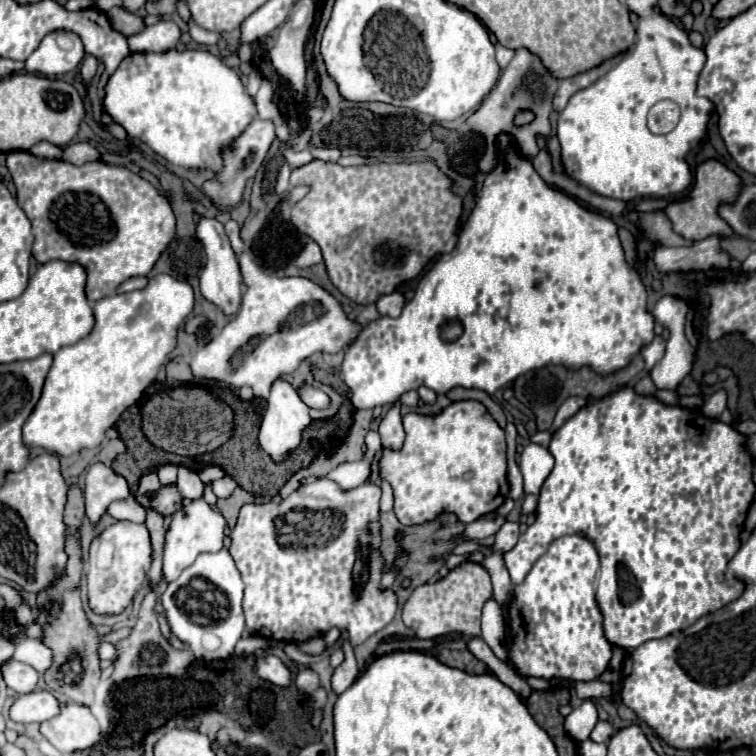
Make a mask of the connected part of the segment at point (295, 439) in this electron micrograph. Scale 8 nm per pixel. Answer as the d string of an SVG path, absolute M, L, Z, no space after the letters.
M276 379L276 383L272 383L270 389L270 397L268 397L268 409L264 413L262 419L262 427L260 427L260 447L274 459L274 461L282 461L290 451L294 451L300 445L302 439L302 431L310 425L310 415L308 415L308 405L300 399L298 389L284 381L284 379Z

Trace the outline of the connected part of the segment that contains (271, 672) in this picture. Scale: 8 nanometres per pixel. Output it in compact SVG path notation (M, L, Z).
M268 655L268 657L264 657L264 659L258 657L258 659L256 659L256 673L258 673L262 679L266 679L266 681L278 685L278 687L288 687L288 685L292 683L292 673L290 673L290 669L288 669L286 663L284 663L280 657L276 657L276 655Z

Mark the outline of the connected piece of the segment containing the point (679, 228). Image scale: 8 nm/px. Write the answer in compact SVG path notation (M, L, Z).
M706 159L696 167L694 187L688 193L688 197L682 201L672 201L670 205L666 205L664 213L672 221L674 231L684 239L700 241L700 239L708 239L708 235L720 235L720 239L728 239L732 237L732 227L728 227L724 219L720 219L718 207L724 203L732 203L732 199L740 195L740 187L742 187L742 179L734 171L730 171L724 163L716 159Z

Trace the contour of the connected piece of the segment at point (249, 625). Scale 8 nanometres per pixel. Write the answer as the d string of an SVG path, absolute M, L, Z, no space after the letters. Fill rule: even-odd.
M320 479L296 489L280 503L246 503L240 509L236 527L230 531L230 555L246 585L242 599L246 629L266 639L306 643L338 627L348 631L350 643L356 647L370 635L380 631L384 625L388 625L398 609L398 597L392 589L380 587L384 557L380 551L382 535L378 501L380 487L374 483L364 483L356 489L344 491L338 483ZM358 559L368 565L366 583L362 587L354 581L354 563Z

